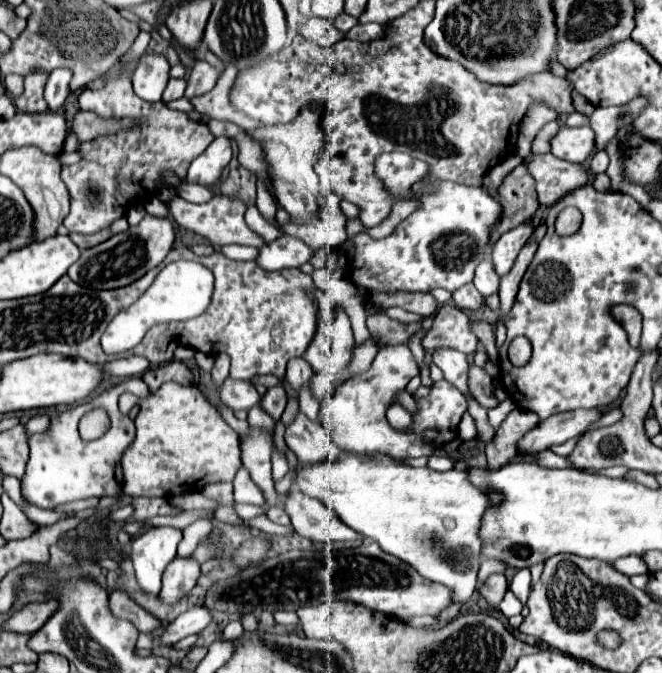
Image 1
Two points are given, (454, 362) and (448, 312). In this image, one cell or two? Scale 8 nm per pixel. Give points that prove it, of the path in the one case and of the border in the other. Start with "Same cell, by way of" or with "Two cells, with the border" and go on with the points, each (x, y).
Two cells, with the border (432, 355), (433, 353), (435, 353), (435, 351), (437, 351), (438, 348), (449, 348), (460, 351), (461, 353), (468, 355), (470, 358)

